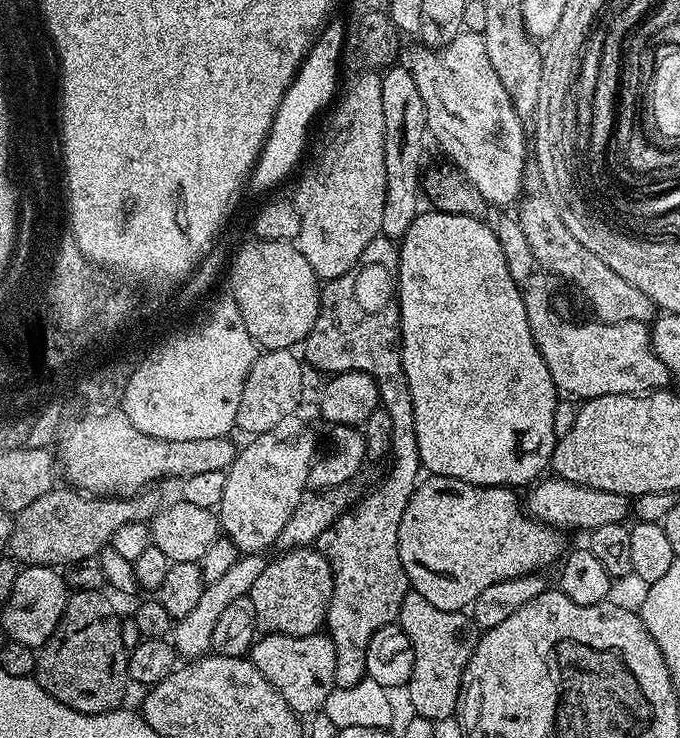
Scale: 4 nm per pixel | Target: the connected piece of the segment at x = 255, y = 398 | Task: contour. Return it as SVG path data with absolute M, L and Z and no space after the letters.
M291 348L261 351L254 366L250 366L246 386L242 386L242 402L238 402L236 428L248 432L247 434L274 430L282 418L301 407L299 404L300 395L304 392L304 372L306 373L306 368L301 357Z

